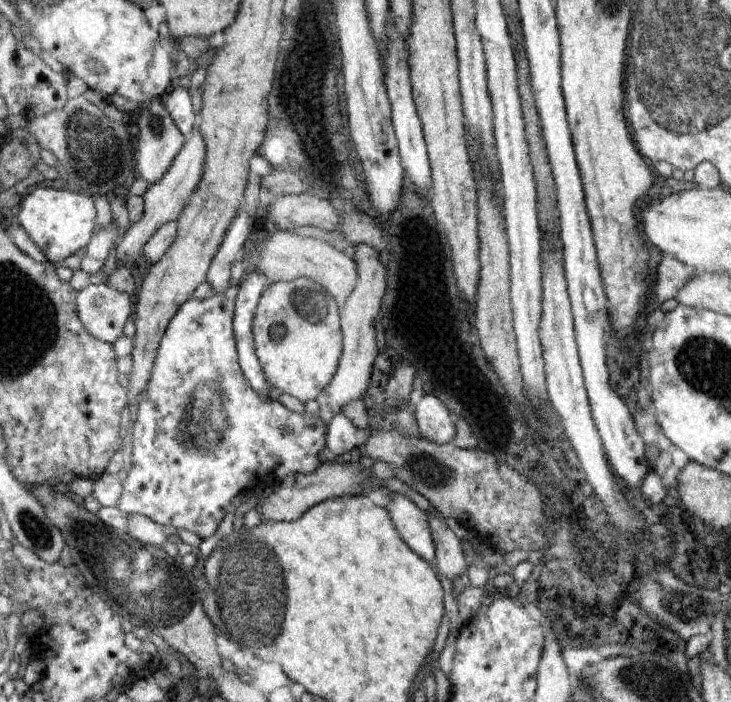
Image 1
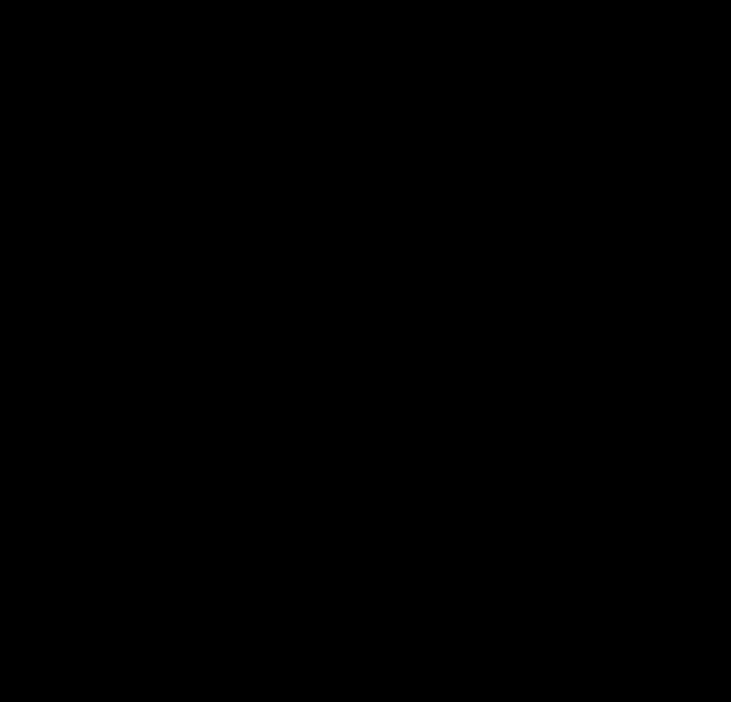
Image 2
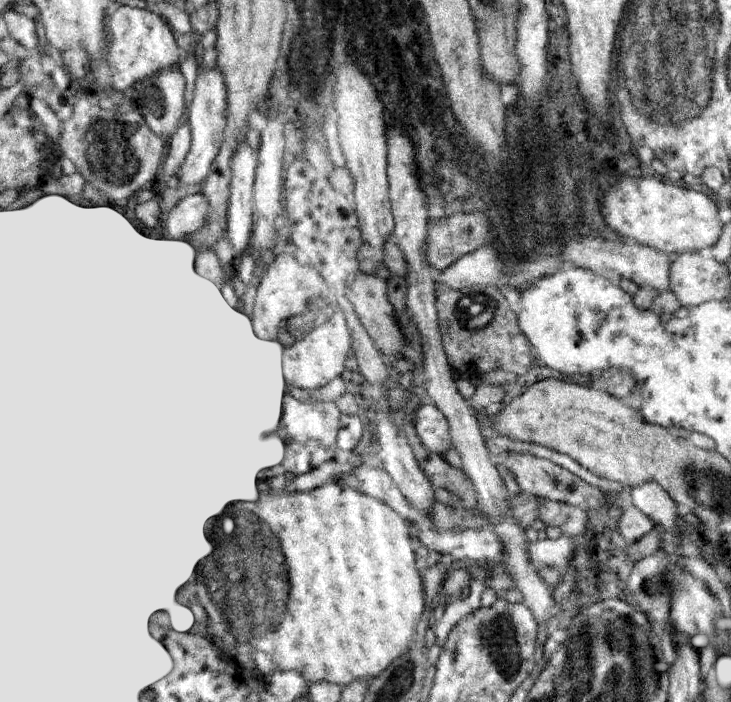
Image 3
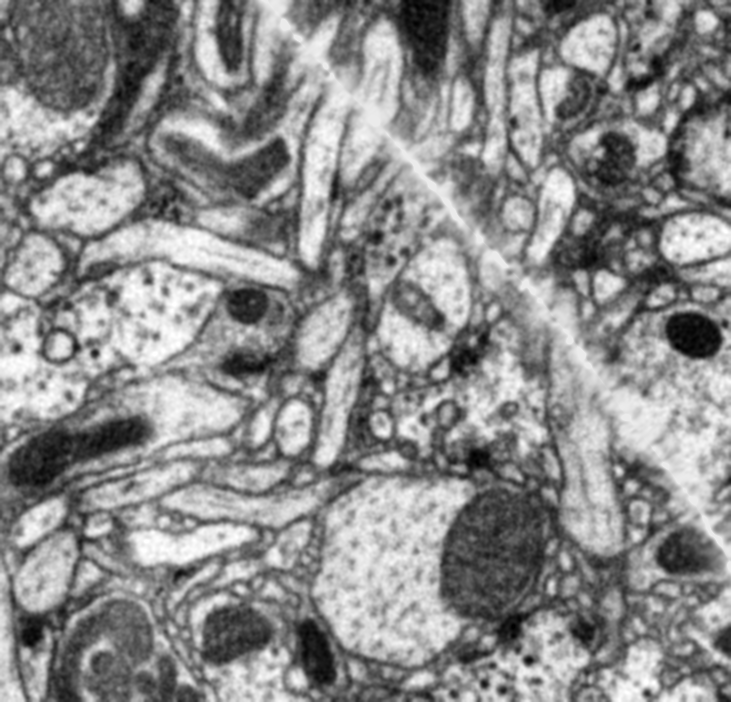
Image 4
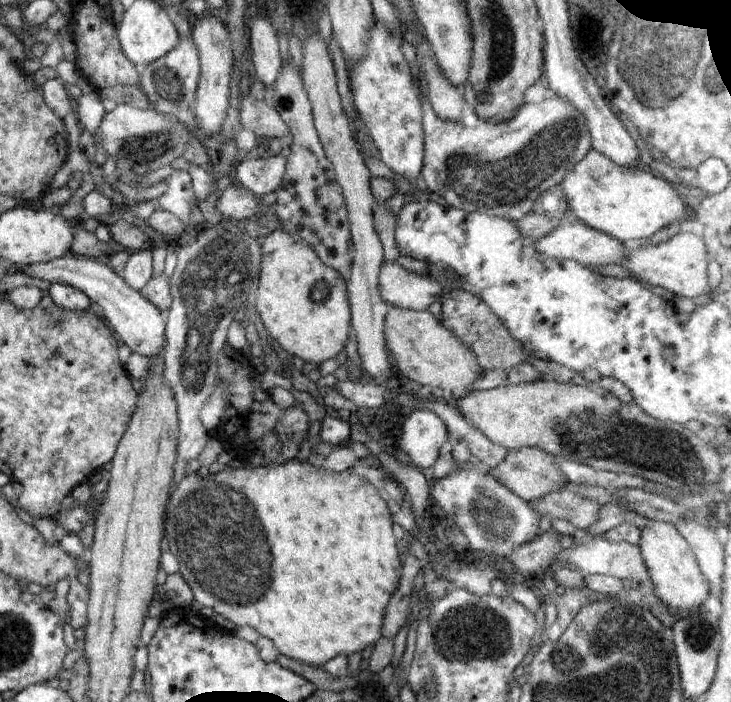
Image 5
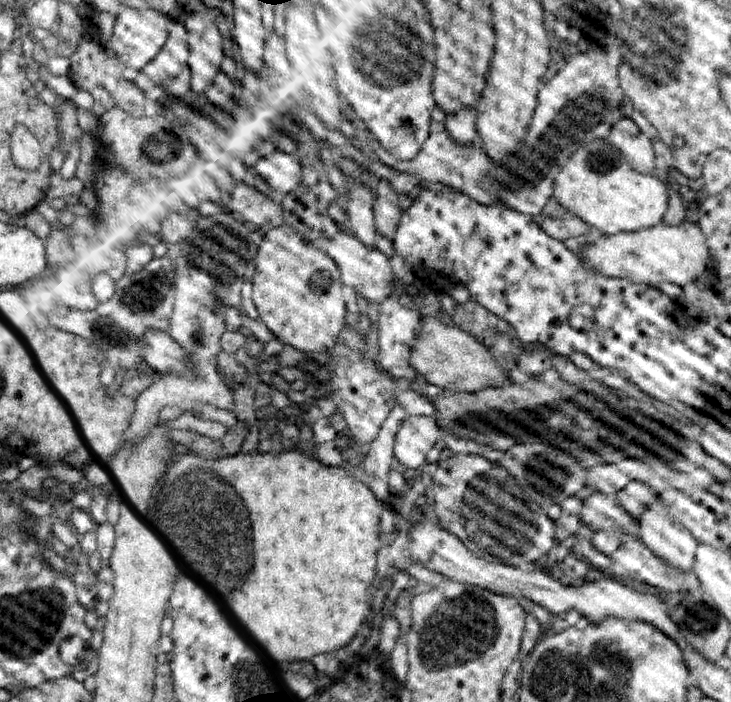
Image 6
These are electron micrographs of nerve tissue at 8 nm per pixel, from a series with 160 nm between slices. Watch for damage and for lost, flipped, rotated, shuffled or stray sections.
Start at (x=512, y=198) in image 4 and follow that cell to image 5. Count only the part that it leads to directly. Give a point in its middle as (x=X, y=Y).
(x=236, y=204)

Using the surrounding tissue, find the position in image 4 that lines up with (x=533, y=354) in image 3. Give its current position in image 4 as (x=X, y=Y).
(x=192, y=348)

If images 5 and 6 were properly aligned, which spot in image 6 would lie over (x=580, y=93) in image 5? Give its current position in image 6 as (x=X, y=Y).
(x=583, y=90)

